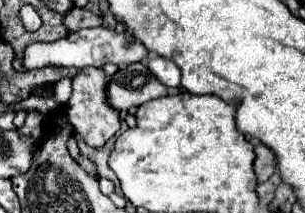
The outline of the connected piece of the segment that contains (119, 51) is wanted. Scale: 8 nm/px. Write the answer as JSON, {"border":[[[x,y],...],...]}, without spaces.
{"border":[[[99,26],[99,28],[77,30],[77,32],[69,34],[67,38],[61,38],[55,42],[29,44],[23,54],[23,68],[25,70],[21,70],[21,72],[33,72],[33,70],[47,68],[47,66],[75,66],[75,68],[87,68],[87,66],[101,68],[103,64],[125,66],[125,64],[141,62],[145,56],[147,56],[145,46],[141,42],[133,40],[133,36],[129,36],[129,32],[115,34],[113,30]]]}

